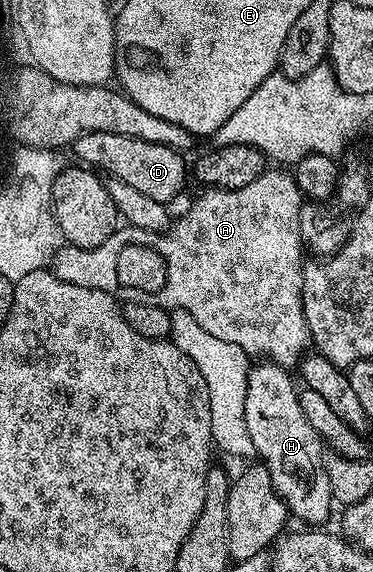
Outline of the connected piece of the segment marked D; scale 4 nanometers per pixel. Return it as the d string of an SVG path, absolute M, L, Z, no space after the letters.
M90 132L81 134L75 139L73 145L76 161L90 166L95 170L102 170L108 177L115 177L121 182L127 182L136 190L141 190L146 197L153 198L154 201L163 205L170 205L170 200L175 200L179 196L179 191L183 188L183 183L189 180L189 164L185 159L184 153L179 152L176 148L161 146L157 142L145 142L141 138L125 138L121 134L109 134L108 132Z

